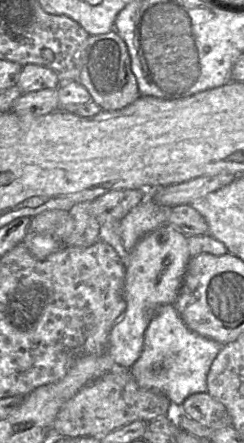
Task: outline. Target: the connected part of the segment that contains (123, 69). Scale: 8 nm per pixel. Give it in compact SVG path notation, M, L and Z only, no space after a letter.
M114 29L88 37L82 51L78 81L88 90L92 101L106 111L122 109L140 96L137 80L131 70L127 46Z

